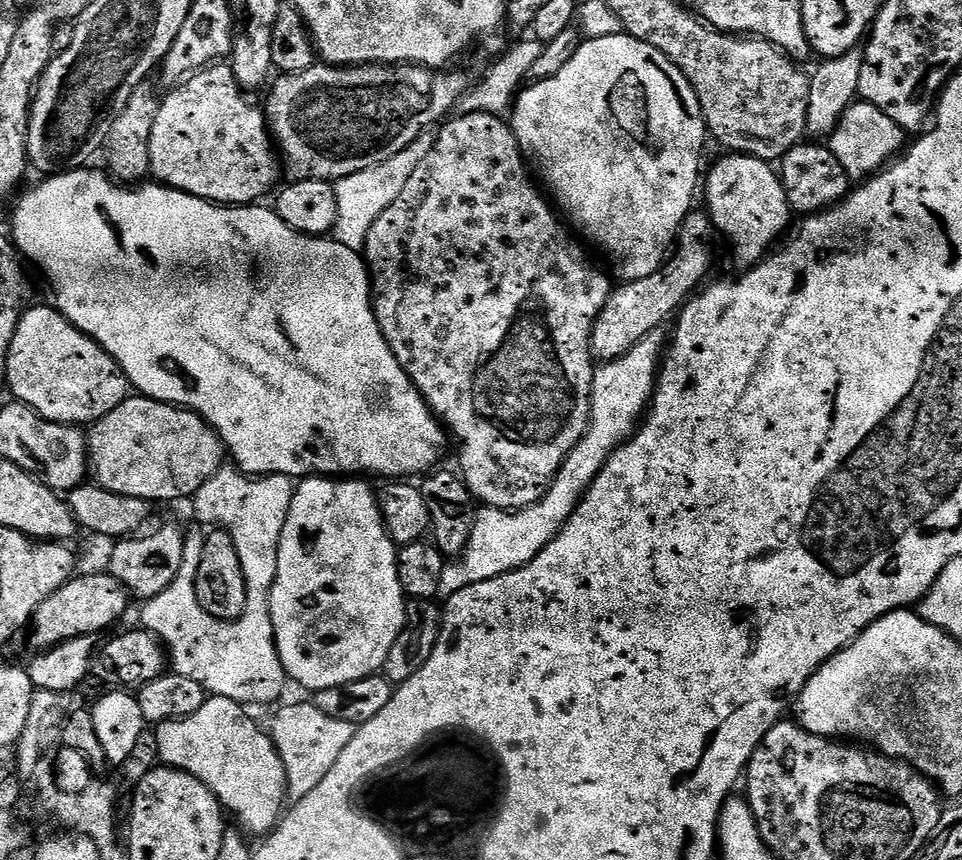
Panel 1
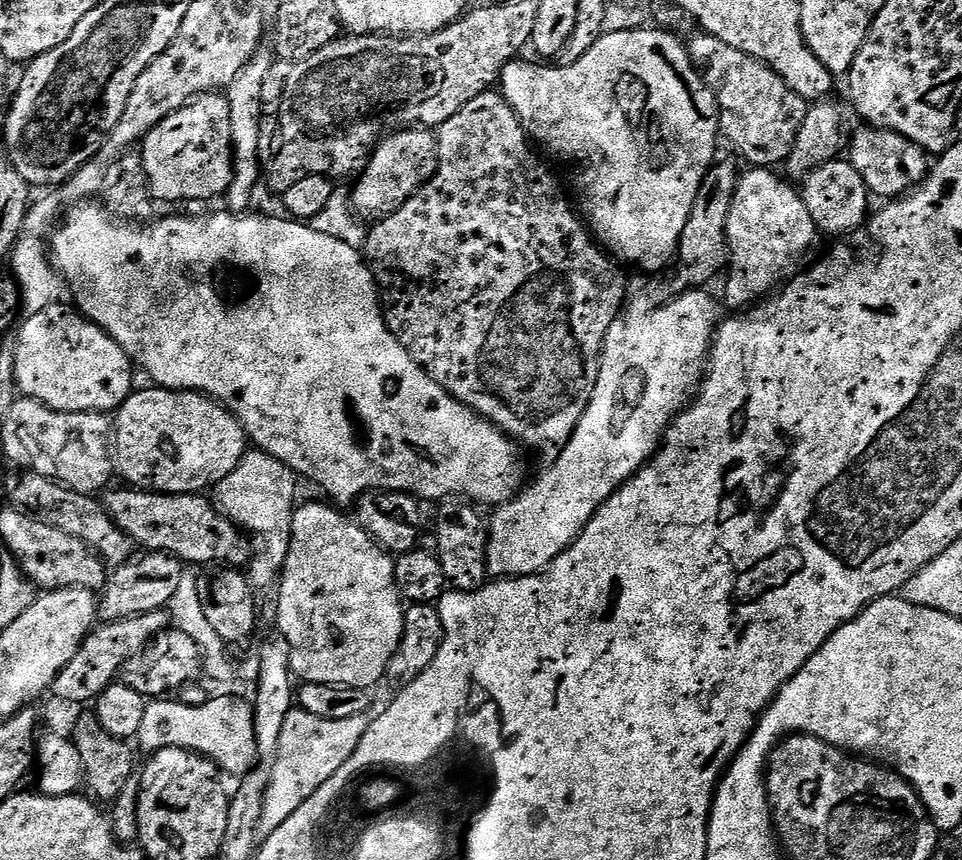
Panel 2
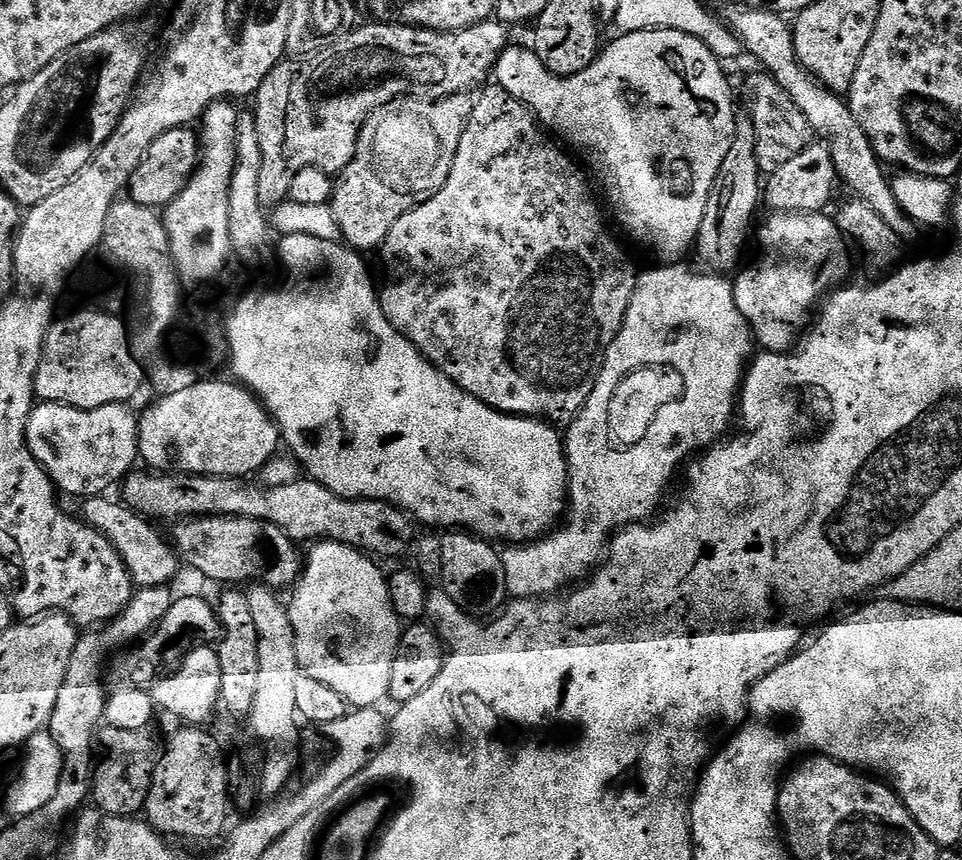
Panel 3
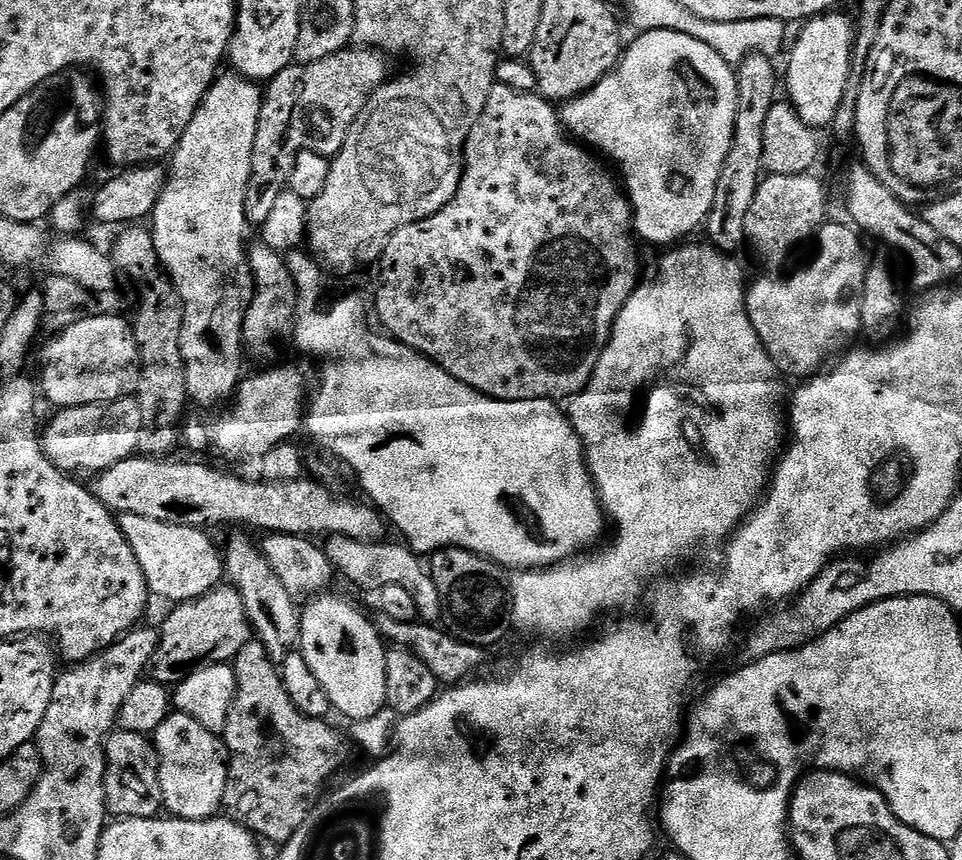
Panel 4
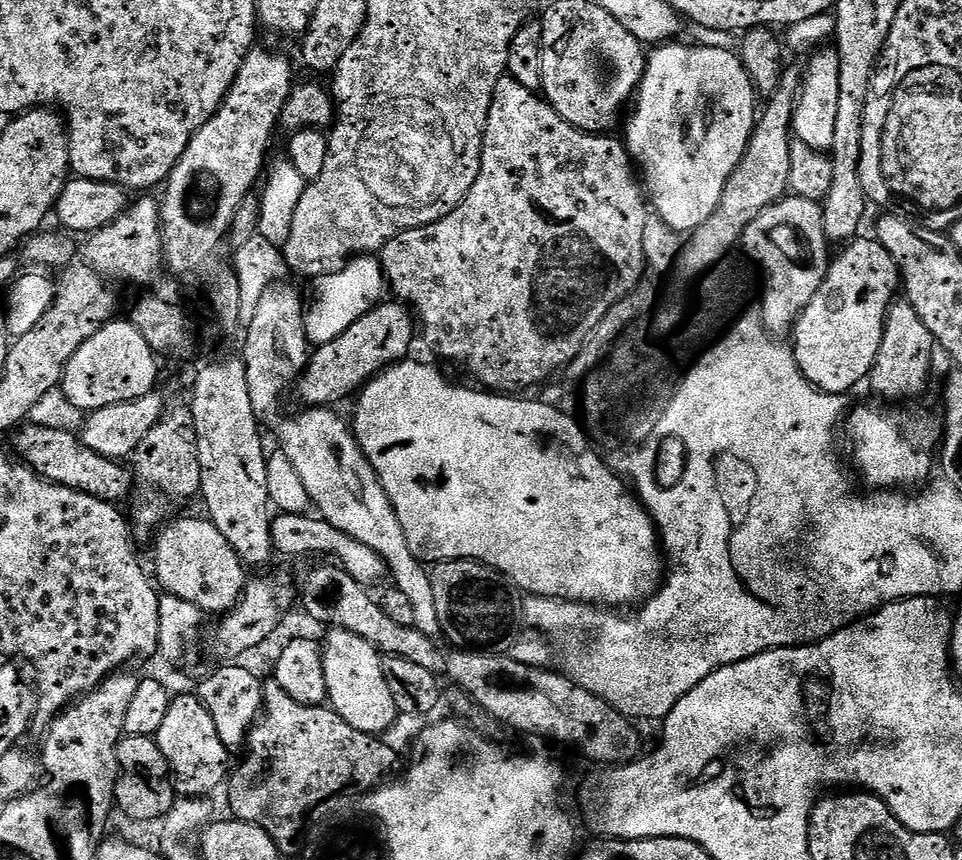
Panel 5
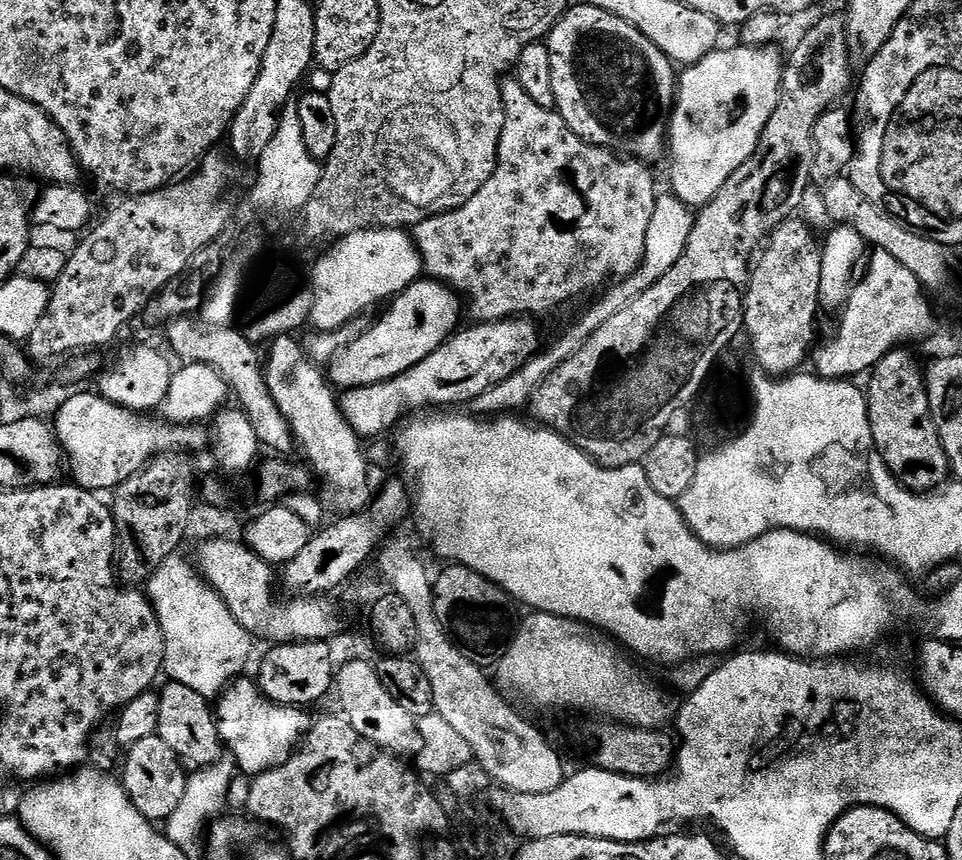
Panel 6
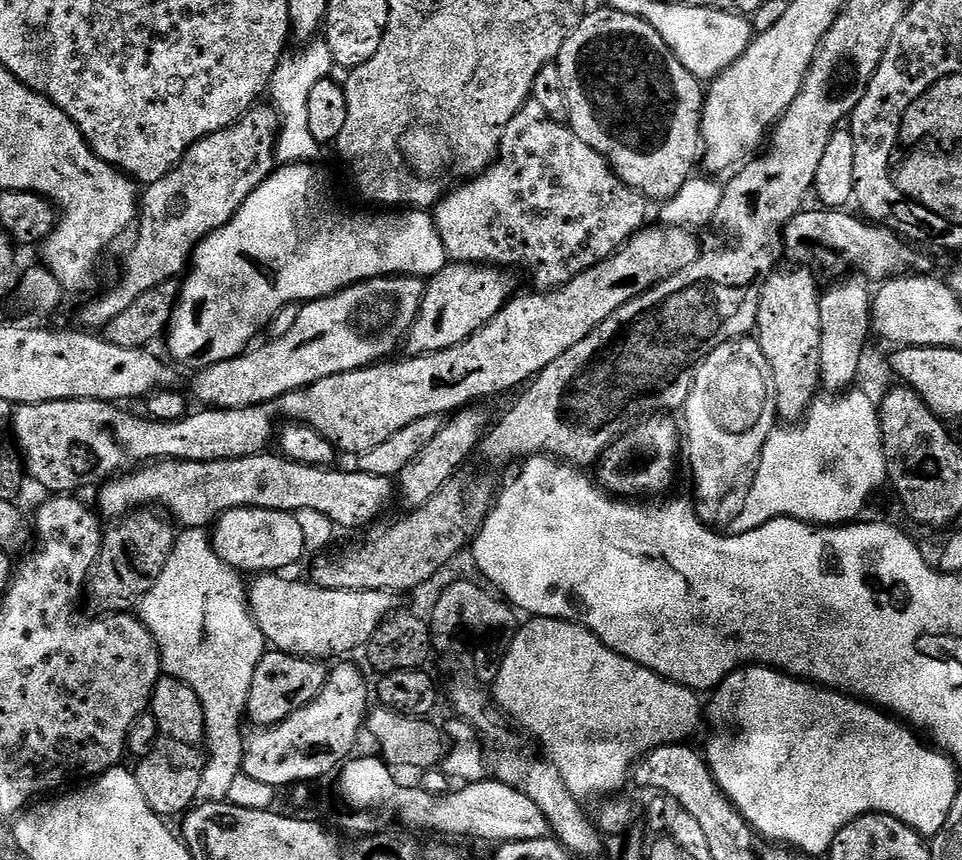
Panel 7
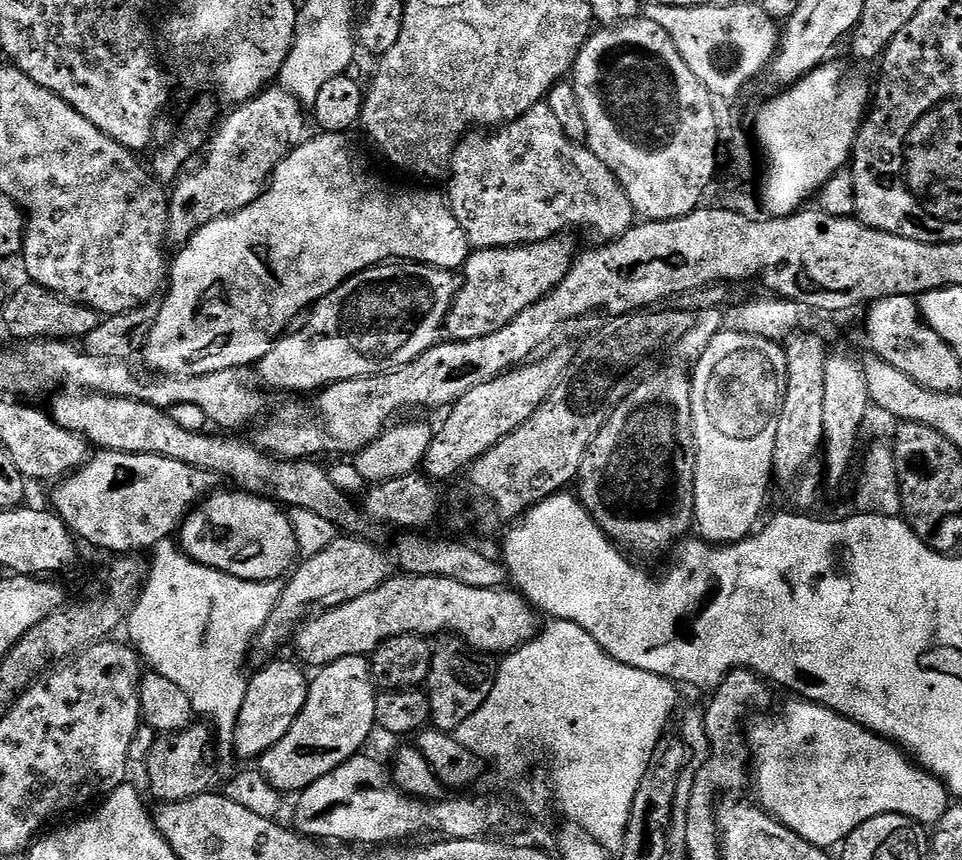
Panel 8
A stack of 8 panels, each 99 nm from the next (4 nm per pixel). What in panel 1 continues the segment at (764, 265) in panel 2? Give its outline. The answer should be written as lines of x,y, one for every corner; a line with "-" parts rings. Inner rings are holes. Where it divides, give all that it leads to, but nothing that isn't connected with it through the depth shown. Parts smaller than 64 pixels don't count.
724,154
709,172
707,169
706,179
702,184
702,200
703,196
708,203
706,211
712,219
713,229
728,239
729,250
736,255
737,262
744,270
765,259
777,243
775,240
784,231
789,231
794,220
779,171
769,161
753,156

